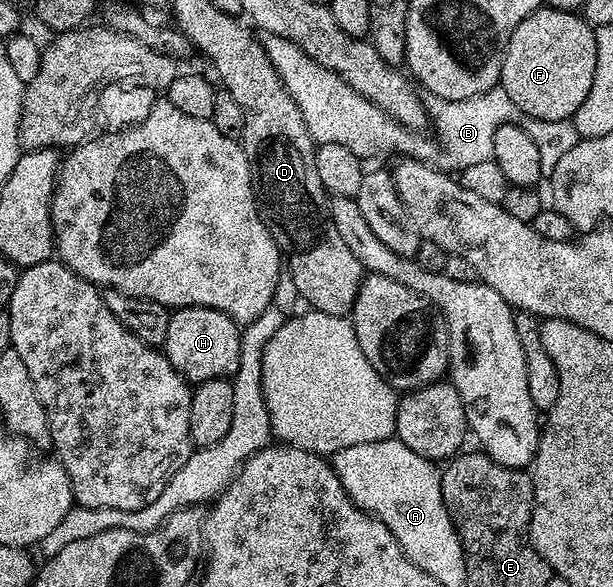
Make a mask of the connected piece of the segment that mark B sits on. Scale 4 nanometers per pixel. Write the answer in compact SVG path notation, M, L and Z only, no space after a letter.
M266 34L264 38L268 60L276 68L284 88L296 100L300 108L300 116L304 116L304 124L308 124L310 137L318 144L344 144L360 159L369 160L377 154L398 154L407 158L415 158L417 162L428 162L435 168L447 172L457 171L468 164L480 164L480 160L494 157L492 140L496 140L496 130L505 122L517 122L532 140L536 140L536 148L540 152L540 164L543 175L550 175L560 164L566 153L572 152L580 141L573 121L540 120L520 113L516 104L512 104L512 96L501 88L489 90L487 94L472 96L468 100L444 100L431 97L428 102L428 118L438 133L437 146L430 138L424 137L417 130L409 130L392 116L388 116L376 104L369 102L356 88L352 88L336 72L316 64L312 56L304 48L300 48L292 40L286 40L275 34Z

